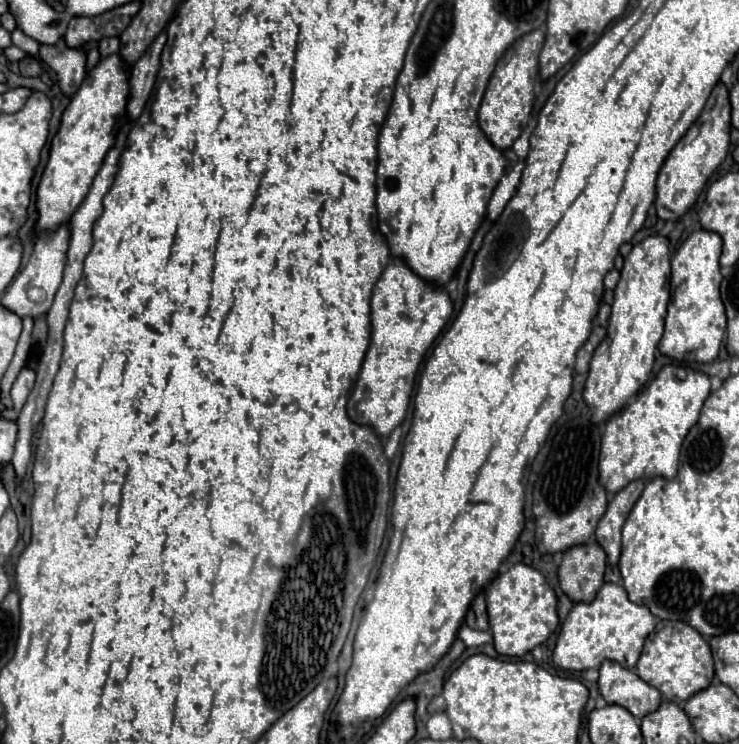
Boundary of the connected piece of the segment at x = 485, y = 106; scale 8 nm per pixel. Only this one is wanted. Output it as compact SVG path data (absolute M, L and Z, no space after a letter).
M534 30L519 38L513 48L510 47L498 61L487 84L485 96L479 106L479 126L491 140L491 144L499 150L511 148L511 144L521 136L521 130L527 126L533 108L533 84L539 72L539 52L544 40L541 30Z

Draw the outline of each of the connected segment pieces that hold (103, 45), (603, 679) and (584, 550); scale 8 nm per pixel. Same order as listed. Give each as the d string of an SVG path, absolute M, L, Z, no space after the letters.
M103 38L99 40L99 54L101 58L107 58L111 54L119 52L119 38Z
M603 662L599 670L599 692L607 704L617 704L629 710L635 718L655 712L661 704L657 688L649 686L635 672L625 670L617 662Z
M593 544L573 546L563 554L559 566L559 586L571 602L591 602L603 586L607 556L603 548Z

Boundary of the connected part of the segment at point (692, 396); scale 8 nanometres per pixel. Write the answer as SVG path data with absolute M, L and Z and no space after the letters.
M673 366L661 368L655 380L641 394L637 394L637 398L633 398L625 410L615 414L605 424L599 454L601 486L615 494L639 478L661 476L673 480L677 476L681 444L689 428L695 426L695 420L699 420L699 412L703 408L703 400L709 396L709 390L709 376L703 372L687 368L687 378L679 380Z

